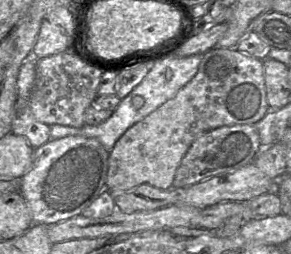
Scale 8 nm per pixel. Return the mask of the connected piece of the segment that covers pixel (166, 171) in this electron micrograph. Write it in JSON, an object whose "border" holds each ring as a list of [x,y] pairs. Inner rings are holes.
{"border":[[[214,47],[202,55],[196,75],[174,98],[134,124],[119,138],[110,151],[105,190],[127,191],[142,184],[149,184],[159,189],[170,189],[183,157],[200,135],[222,126],[255,125],[268,111],[263,60],[237,49]]]}

